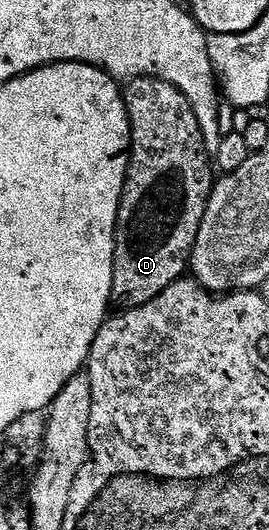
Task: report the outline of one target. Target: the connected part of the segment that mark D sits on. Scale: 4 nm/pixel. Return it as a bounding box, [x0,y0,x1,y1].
[112,76,215,310]

